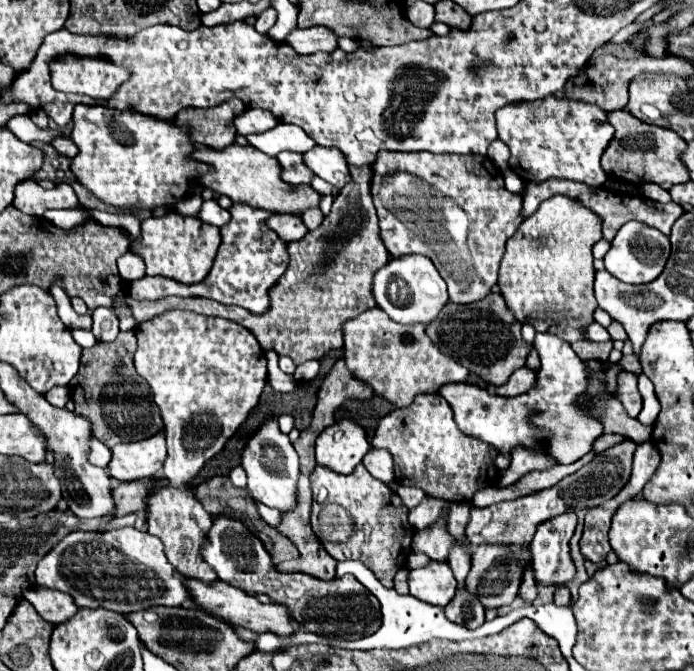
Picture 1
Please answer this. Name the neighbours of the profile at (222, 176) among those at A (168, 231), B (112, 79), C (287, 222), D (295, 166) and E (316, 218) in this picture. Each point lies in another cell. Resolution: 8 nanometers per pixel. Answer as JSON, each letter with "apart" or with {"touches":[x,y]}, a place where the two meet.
{"A":"apart","B":"apart","C":{"touches":[282,212]},"D":{"touches":[284,179]},"E":{"touches":[308,208]}}

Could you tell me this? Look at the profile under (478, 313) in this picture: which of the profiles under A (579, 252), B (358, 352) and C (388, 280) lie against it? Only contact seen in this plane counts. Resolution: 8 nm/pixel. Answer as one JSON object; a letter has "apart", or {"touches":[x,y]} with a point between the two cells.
{"A":{"touches":[508,306]},"B":{"touches":[443,353]},"C":{"touches":[437,315]}}

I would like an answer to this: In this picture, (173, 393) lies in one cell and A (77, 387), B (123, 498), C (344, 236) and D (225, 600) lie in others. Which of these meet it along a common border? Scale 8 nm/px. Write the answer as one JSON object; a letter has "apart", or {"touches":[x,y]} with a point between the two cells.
{"A":{"touches":[154,401]},"B":{"touches":[147,499]},"C":{"touches":[211,316]},"D":{"touches":[201,580]}}

